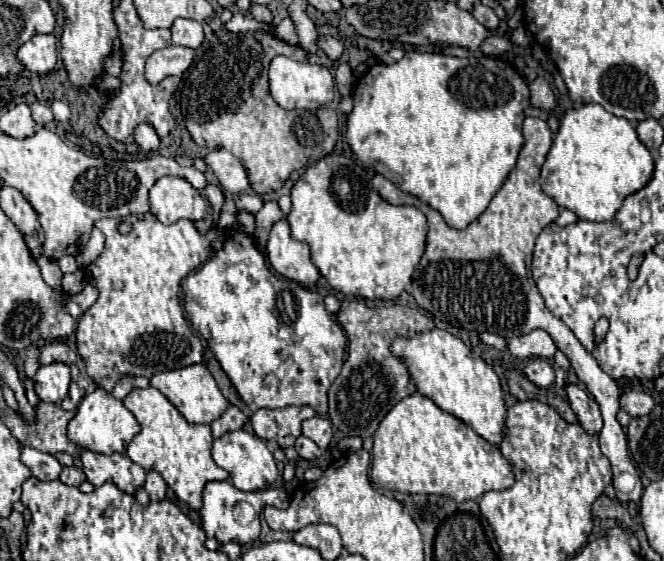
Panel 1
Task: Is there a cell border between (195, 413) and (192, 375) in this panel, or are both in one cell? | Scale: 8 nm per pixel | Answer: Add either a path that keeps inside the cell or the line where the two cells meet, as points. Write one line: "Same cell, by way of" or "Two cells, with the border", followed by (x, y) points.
Same cell, by way of (193, 404)

